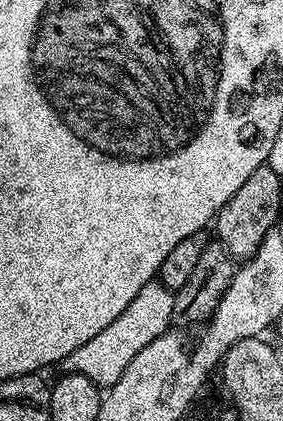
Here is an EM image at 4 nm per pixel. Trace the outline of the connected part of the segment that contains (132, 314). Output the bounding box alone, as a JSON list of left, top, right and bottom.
[57,280,174,388]

